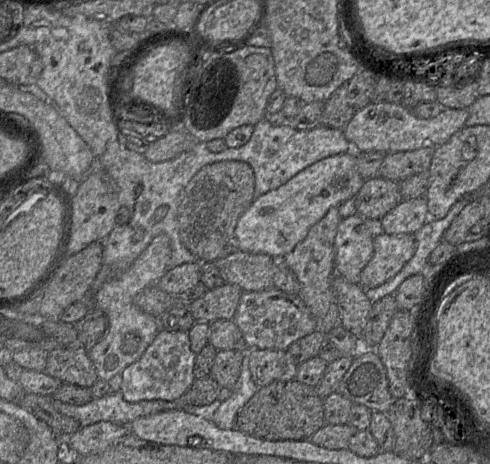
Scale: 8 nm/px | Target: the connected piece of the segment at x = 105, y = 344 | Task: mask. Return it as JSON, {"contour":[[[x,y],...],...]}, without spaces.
{"contour":[[[161,233],[123,273],[104,283],[94,294],[92,308],[102,311],[108,320],[104,335],[88,349],[88,356],[99,379],[109,381],[128,365],[136,362],[159,333],[159,317],[138,308],[134,304],[134,297],[145,288],[156,286],[157,282],[170,270],[170,260],[170,238]]]}

